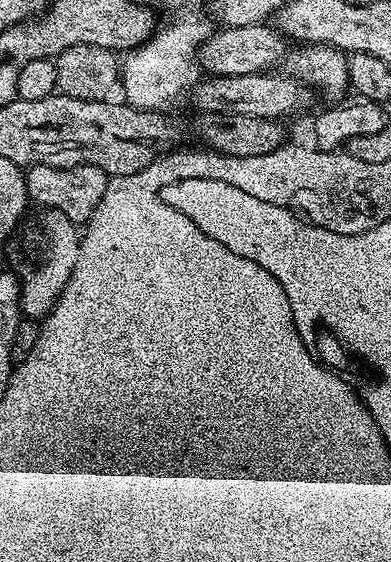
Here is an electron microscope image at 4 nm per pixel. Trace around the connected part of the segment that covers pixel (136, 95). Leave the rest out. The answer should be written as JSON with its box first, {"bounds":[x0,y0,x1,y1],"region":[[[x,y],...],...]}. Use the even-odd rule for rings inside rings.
{"bounds":[121,19,211,112],"region":[[[177,19],[170,27],[162,26],[154,31],[149,42],[124,56],[121,63],[124,102],[130,107],[142,107],[144,111],[164,112],[168,108],[165,106],[175,102],[177,95],[183,94],[188,87],[189,90],[196,88],[203,75],[197,54],[211,34],[210,20],[206,19]]]}

